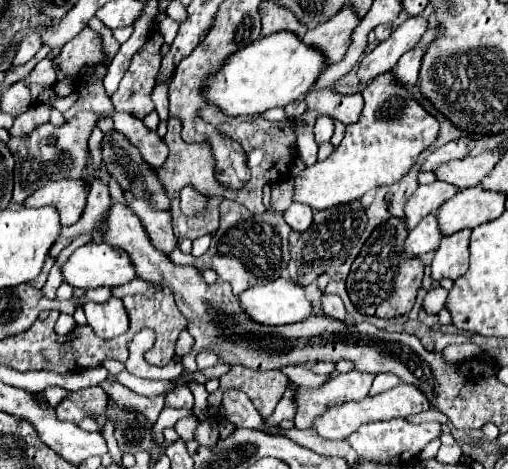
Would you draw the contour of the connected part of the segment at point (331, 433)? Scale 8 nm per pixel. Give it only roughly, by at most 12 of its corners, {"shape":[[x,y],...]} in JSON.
{"shape":[[414,385],[328,409],[314,429],[346,439],[360,425],[430,409]]}

